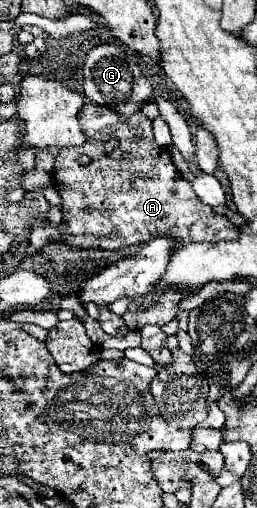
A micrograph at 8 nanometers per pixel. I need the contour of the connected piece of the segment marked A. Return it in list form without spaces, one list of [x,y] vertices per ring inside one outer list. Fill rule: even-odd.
[[[85,103],[81,107],[81,127],[85,129],[87,141],[81,147],[65,147],[59,151],[55,161],[53,183],[61,195],[63,207],[63,243],[71,249],[119,249],[129,245],[139,245],[151,237],[177,237],[181,243],[217,243],[231,241],[239,237],[239,227],[235,227],[225,215],[217,215],[209,205],[197,201],[189,181],[185,181],[171,161],[171,153],[157,145],[151,129],[151,119],[141,111],[129,119],[117,115],[105,105]],[[109,139],[117,139],[119,147],[109,155],[103,153],[103,147]],[[79,155],[87,155],[91,163],[81,167],[77,163]]]

